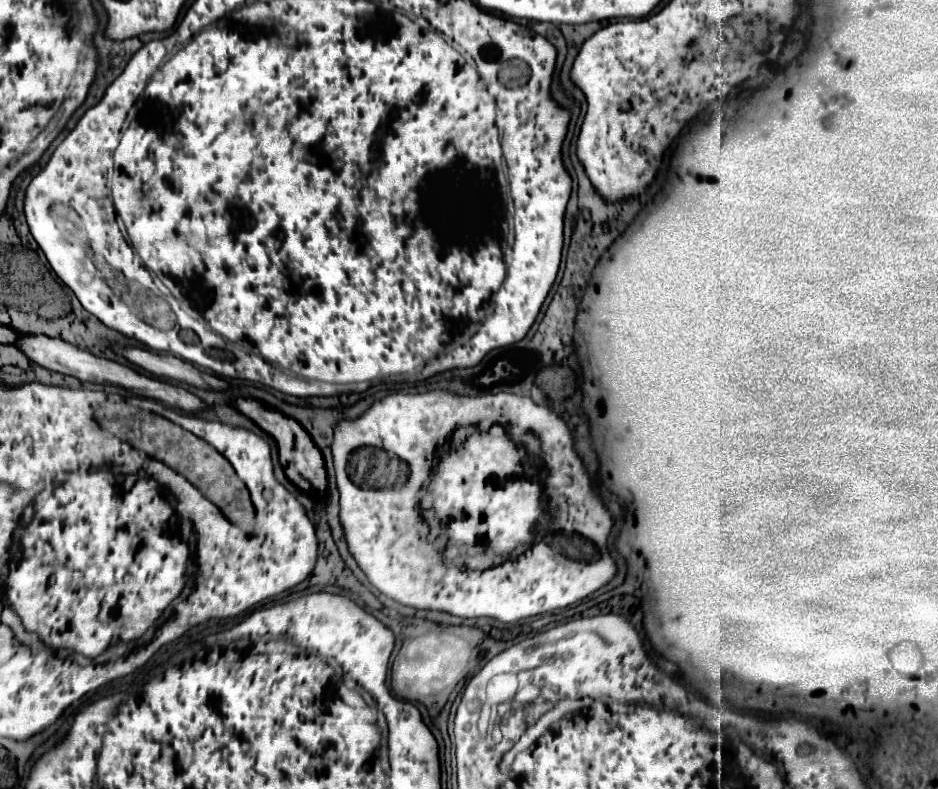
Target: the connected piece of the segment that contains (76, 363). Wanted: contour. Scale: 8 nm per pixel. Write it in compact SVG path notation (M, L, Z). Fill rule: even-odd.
M20 335L14 343L32 363L36 361L36 365L48 369L48 371L56 371L56 373L62 373L62 375L70 375L70 377L76 377L80 381L90 381L90 383L108 383L108 385L118 385L118 387L124 387L136 395L142 395L142 397L150 397L150 399L156 399L156 401L164 401L166 405L170 407L178 407L178 409L184 409L184 411L200 411L204 409L204 403L188 393L186 389L182 387L174 387L170 383L164 383L164 381L158 381L158 379L152 379L152 377L146 377L146 375L140 375L136 371L132 371L130 367L126 365L120 365L116 361L108 361L108 359L100 359L100 357L94 357L92 353L76 347L76 345L70 345L62 339L52 339L52 337L46 337L46 335Z

